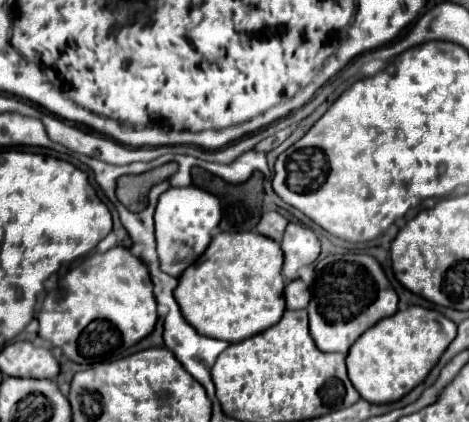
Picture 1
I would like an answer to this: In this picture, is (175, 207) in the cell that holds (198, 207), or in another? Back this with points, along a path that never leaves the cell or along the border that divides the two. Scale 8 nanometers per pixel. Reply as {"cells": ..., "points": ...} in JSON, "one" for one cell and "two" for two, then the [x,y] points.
{"cells":"one","points":[[172,203]]}

